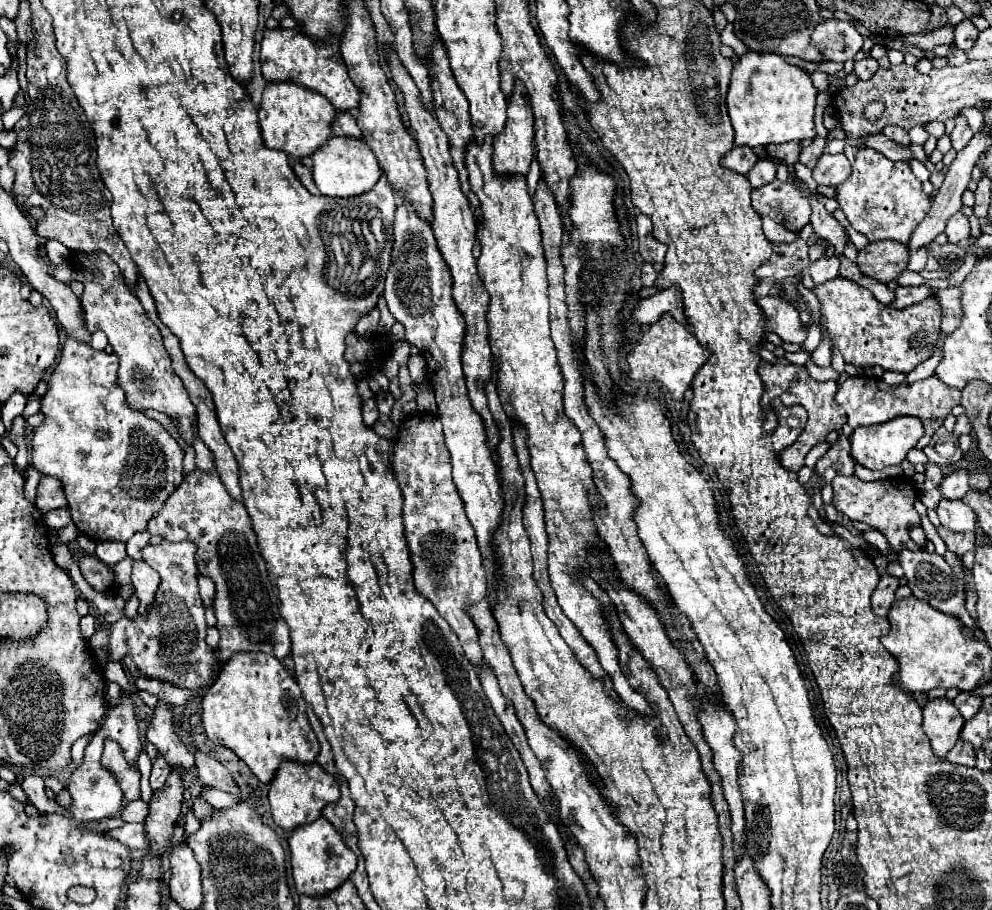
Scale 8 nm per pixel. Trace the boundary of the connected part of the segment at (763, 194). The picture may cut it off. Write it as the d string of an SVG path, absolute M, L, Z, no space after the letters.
M778 179L758 187L752 191L752 207L758 215L762 217L770 217L770 219L778 219L782 217L782 223L788 231L794 231L798 233L808 221L810 221L810 201L788 181L788 183L782 183Z

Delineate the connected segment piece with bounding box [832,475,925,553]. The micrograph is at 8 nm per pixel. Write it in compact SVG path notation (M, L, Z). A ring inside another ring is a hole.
M836 477L832 481L834 487L834 505L848 517L854 521L862 521L866 525L870 525L872 529L878 529L890 549L894 553L900 553L902 549L912 549L912 551L924 550L925 546L916 545L910 539L910 527L920 523L920 515L914 509L914 501L918 499L918 491L912 485L912 481L904 479L904 483L900 479L882 479L882 481L872 481L872 483L864 483L856 477Z

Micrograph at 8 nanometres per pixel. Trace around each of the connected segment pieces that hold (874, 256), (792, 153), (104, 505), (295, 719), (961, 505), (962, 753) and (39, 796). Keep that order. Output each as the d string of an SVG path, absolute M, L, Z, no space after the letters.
M876 241L858 253L858 267L862 273L880 283L896 281L908 267L908 247L898 241Z
M780 143L780 145L766 145L764 147L768 155L772 157L778 157L790 165L794 165L798 161L798 155L800 155L800 143Z
M68 339L64 341L62 345L62 355L60 355L60 361L56 363L54 367L54 373L48 381L48 393L42 397L42 405L40 405L40 411L44 413L44 423L40 427L34 429L34 435L32 435L32 465L46 473L46 475L52 475L52 477L58 477L64 485L64 493L66 493L66 499L68 499L68 509L72 513L72 521L74 525L78 527L80 533L84 533L86 537L94 539L94 541L128 541L134 533L138 531L144 531L148 521L162 509L164 501L168 499L168 495L182 483L184 479L184 469L182 469L182 449L180 445L170 437L170 433L154 419L146 417L144 413L140 411L132 411L130 407L126 407L126 397L124 397L124 391L118 387L116 383L116 371L118 371L118 357L114 353L106 353L106 351L96 351L92 347L86 347L84 343L78 343L76 339Z
M266 653L232 655L232 659L222 667L218 681L202 699L202 725L210 741L232 749L264 785L270 785L270 781L276 777L274 771L278 771L284 761L310 765L316 763L316 757L320 753L318 739L306 719L306 701L296 679L288 673L282 661Z
M942 497L942 501L936 507L940 523L944 529L950 531L974 531L976 525L976 515L970 507L966 507L964 501L950 501Z
M958 739L958 743L952 747L952 751L946 755L946 759L950 763L956 765L966 765L966 767L974 767L976 765L976 755L974 755L974 747L962 739Z
M34 773L24 775L22 789L24 789L24 793L30 797L32 805L34 805L42 815L46 815L46 813L65 813L65 809L60 807L56 801L52 801L52 799L46 797L42 777L38 777L38 775L34 775Z

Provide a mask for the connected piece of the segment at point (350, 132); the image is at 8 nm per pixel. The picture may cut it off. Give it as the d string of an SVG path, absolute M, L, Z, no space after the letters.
M338 111L332 129L334 129L334 135L340 135L340 137L346 135L350 139L362 139L362 131L358 129L356 119L352 115L348 115L348 113L340 113Z

